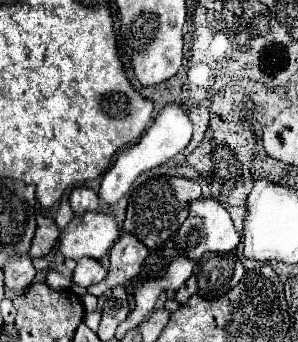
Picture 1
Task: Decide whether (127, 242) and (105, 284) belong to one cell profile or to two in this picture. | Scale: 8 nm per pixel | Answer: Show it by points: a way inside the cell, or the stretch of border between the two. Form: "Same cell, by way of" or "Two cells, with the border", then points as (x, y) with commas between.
Same cell, by way of (117, 249), (109, 281)

